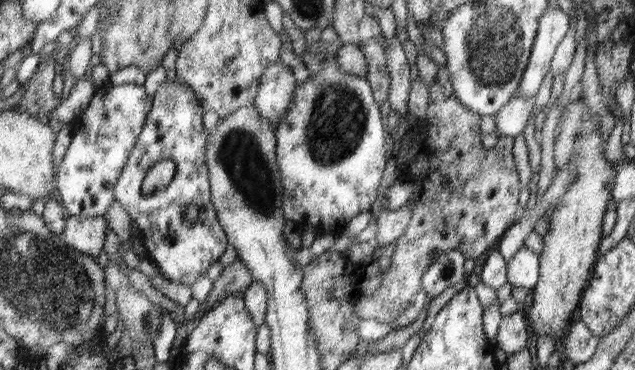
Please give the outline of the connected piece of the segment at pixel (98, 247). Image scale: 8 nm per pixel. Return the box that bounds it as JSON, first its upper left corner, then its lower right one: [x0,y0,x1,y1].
[62,215,107,260]

